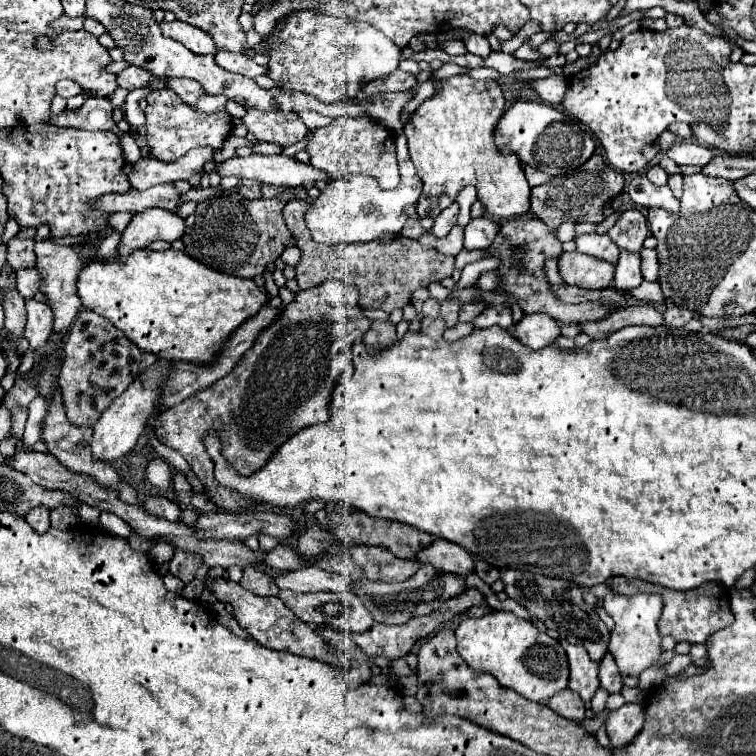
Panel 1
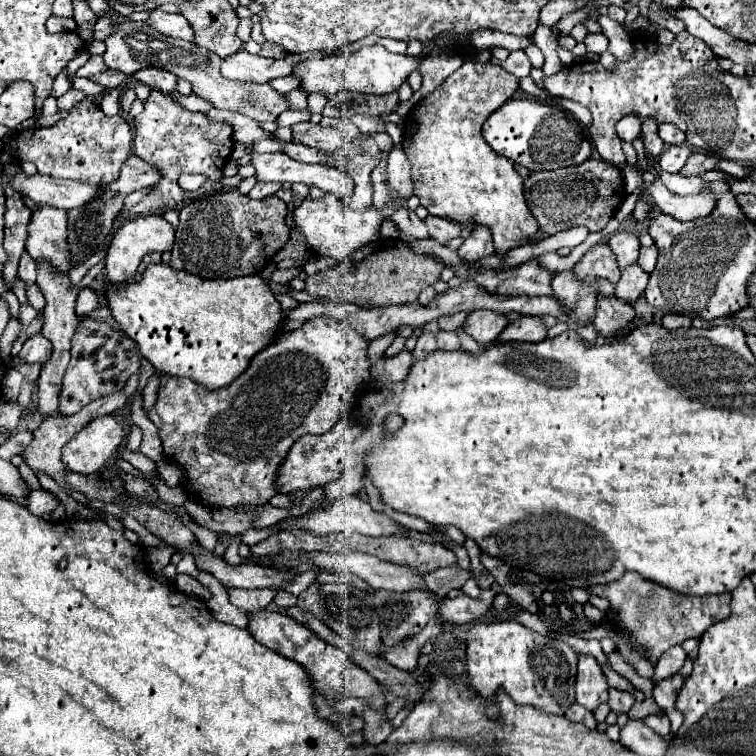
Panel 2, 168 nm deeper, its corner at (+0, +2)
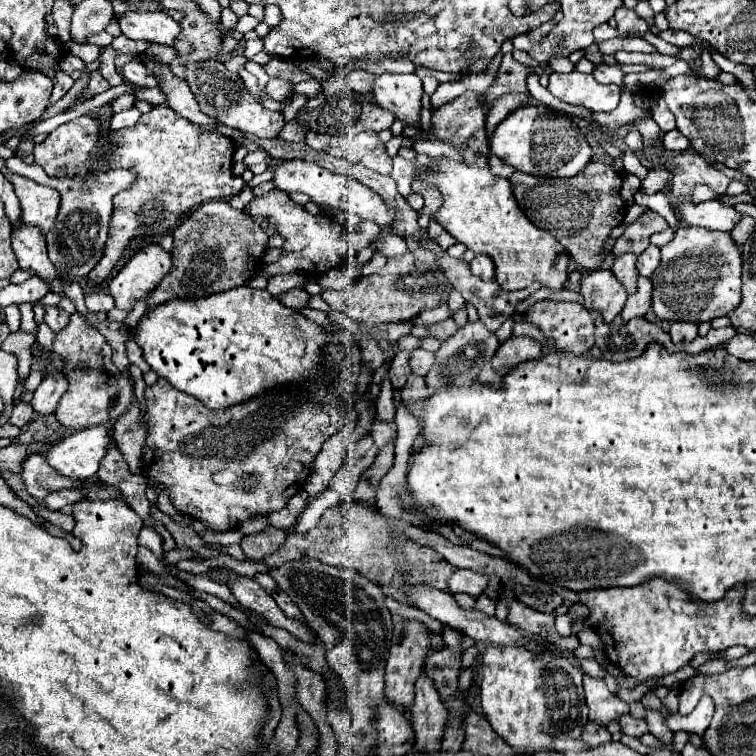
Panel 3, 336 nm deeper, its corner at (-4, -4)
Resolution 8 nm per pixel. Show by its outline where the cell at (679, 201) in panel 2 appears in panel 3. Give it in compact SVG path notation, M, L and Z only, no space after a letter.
M707 200L707 202L681 202L675 206L679 220L687 226L701 226L707 230L733 230L735 222L739 222L739 212L733 206L723 204L721 200Z

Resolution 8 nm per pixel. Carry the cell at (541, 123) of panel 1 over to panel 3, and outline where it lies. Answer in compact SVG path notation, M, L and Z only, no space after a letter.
M519 106L517 110L513 110L505 120L501 120L493 132L493 136L489 138L489 146L491 152L501 158L505 164L513 166L519 172L525 174L535 174L535 176L575 176L579 174L589 162L591 162L591 146L585 138L585 134L579 130L579 126L565 114L559 112L551 112L545 106Z

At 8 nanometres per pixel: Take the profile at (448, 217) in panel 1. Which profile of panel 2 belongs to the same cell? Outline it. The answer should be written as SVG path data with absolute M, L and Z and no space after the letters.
M427 216L425 218L425 224L427 224L427 230L429 230L429 236L433 240L437 240L439 244L447 244L449 240L457 238L459 232L461 232L461 226L451 222L451 220L445 220L445 218L435 218L435 216Z

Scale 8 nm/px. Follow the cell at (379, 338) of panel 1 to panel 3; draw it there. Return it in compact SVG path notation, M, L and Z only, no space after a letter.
M409 374L405 386L401 388L401 396L403 396L405 402L409 402L409 400L423 400L423 398L427 398L431 392L433 392L433 390L427 386L425 378L421 378L421 376L417 376L417 374Z

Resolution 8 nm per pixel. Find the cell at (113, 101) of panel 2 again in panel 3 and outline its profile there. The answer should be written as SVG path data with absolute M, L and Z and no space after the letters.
M120 34L118 37L113 39L111 46L115 48L115 50L118 52L118 55L120 56L115 59L115 65L118 73L121 76L123 76L121 66L127 62L130 62L135 58L135 56L137 56L137 54L140 54L146 50L149 47L149 44L151 43L144 40L131 40L124 34Z

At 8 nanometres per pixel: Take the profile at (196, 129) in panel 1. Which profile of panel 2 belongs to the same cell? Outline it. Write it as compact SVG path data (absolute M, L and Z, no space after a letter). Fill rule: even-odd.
M151 90L151 96L143 104L145 104L145 110L133 118L133 126L135 126L133 154L143 158L155 170L159 170L161 180L159 180L159 184L151 186L151 192L147 194L145 200L141 200L139 204L135 204L129 210L121 210L117 220L143 216L143 214L157 212L157 210L165 210L165 208L183 206L199 196L219 192L223 188L219 178L223 176L223 166L227 164L231 150L233 150L233 144L235 144L231 126L215 124L215 122L207 120L201 112L185 110L163 92ZM183 172L205 174L207 182L197 192L185 192L177 184L177 178Z

